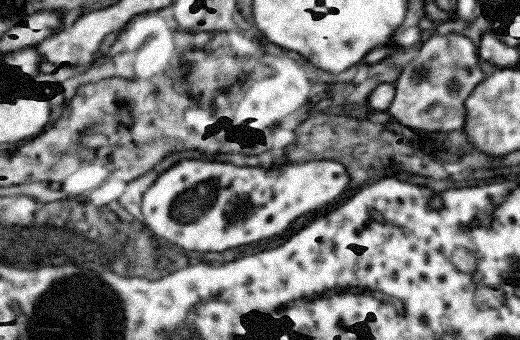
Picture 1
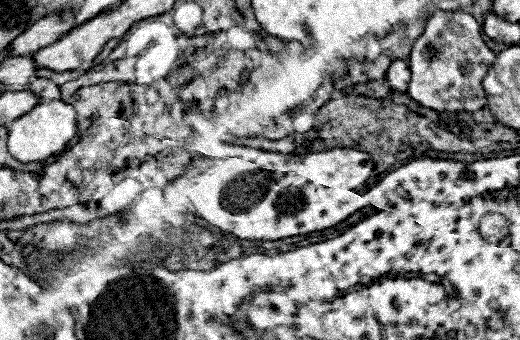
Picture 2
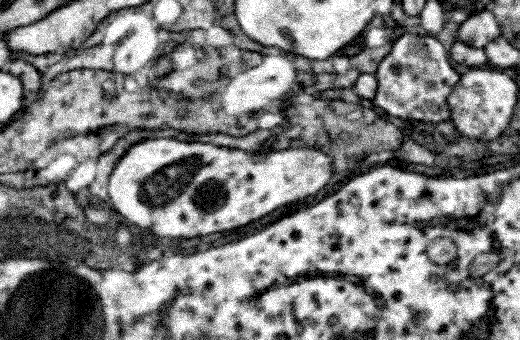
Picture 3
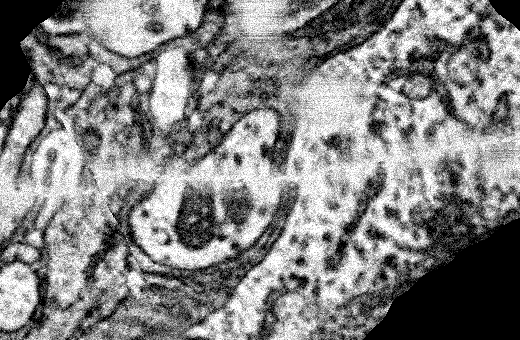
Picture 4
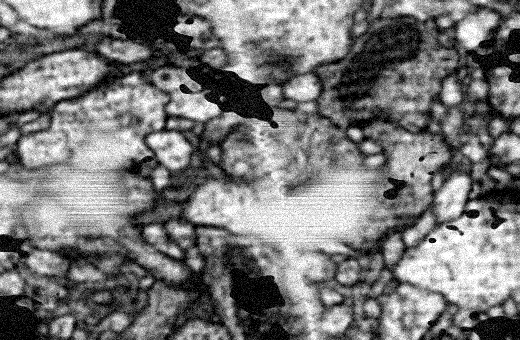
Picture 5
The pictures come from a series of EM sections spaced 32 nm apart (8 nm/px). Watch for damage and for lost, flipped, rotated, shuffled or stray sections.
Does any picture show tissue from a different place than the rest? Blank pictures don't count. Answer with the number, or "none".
5

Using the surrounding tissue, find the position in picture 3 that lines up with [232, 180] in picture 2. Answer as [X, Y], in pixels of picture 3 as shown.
[152, 174]

